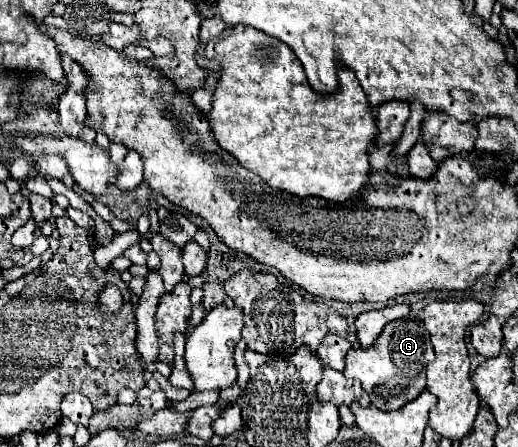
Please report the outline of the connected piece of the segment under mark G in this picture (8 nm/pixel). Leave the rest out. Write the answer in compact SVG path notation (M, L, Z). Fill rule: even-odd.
M400 318L384 326L376 342L362 350L352 348L346 352L346 378L358 378L362 388L370 396L376 408L382 412L392 412L412 402L426 388L426 366L434 360L434 350L430 344L430 334L418 320Z

